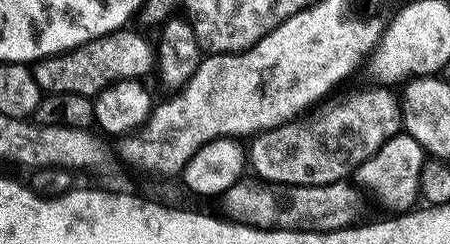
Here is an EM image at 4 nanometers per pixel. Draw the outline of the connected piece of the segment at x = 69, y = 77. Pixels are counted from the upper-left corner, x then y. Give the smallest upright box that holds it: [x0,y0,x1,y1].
[33,29,157,97]

